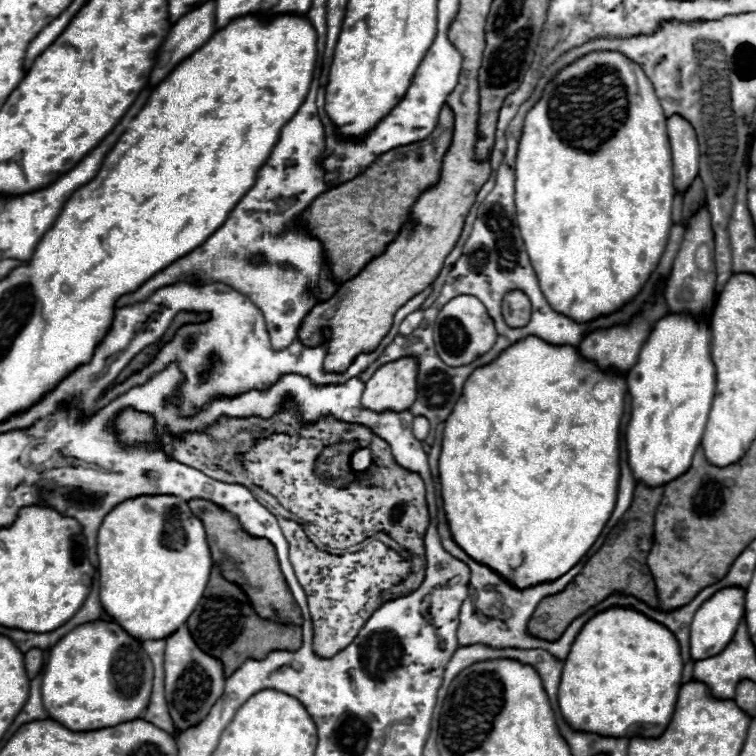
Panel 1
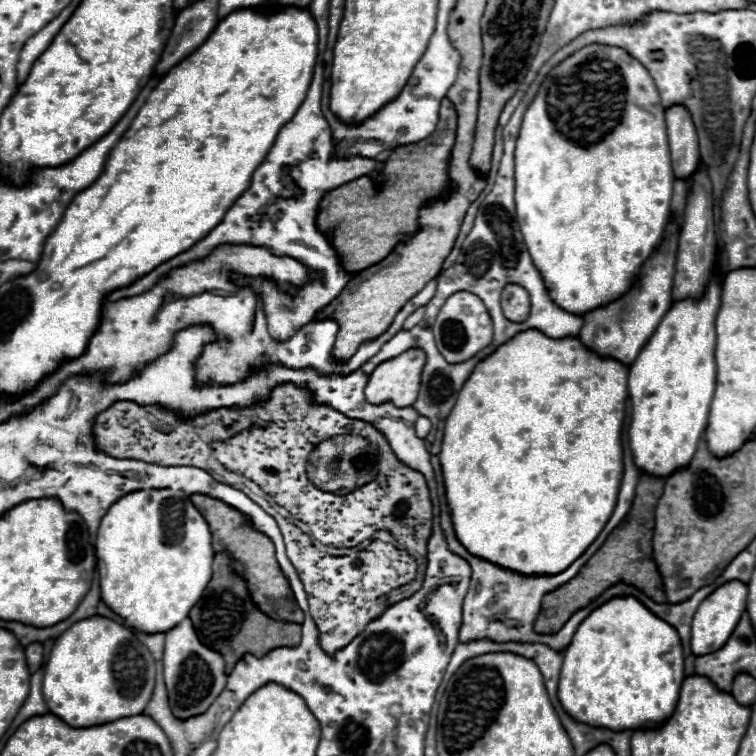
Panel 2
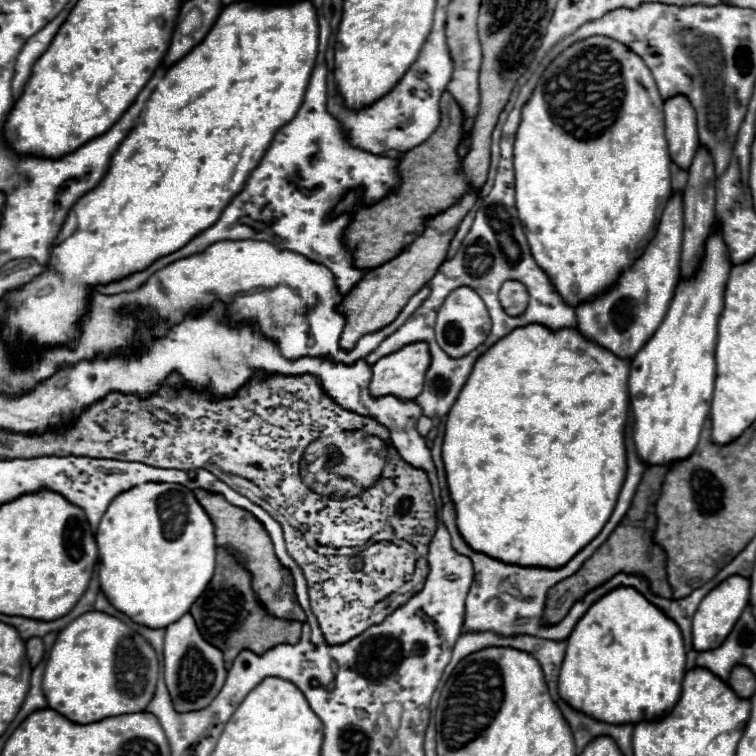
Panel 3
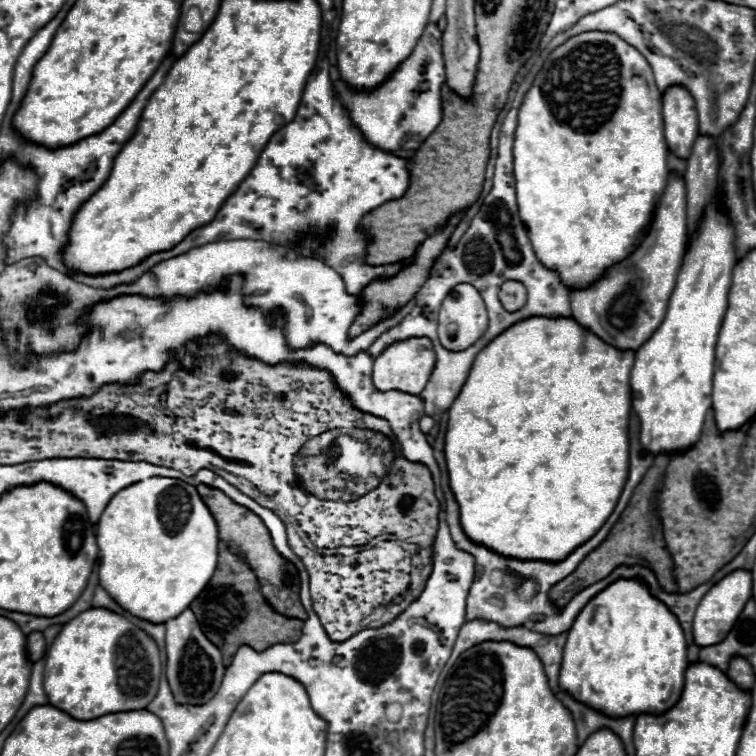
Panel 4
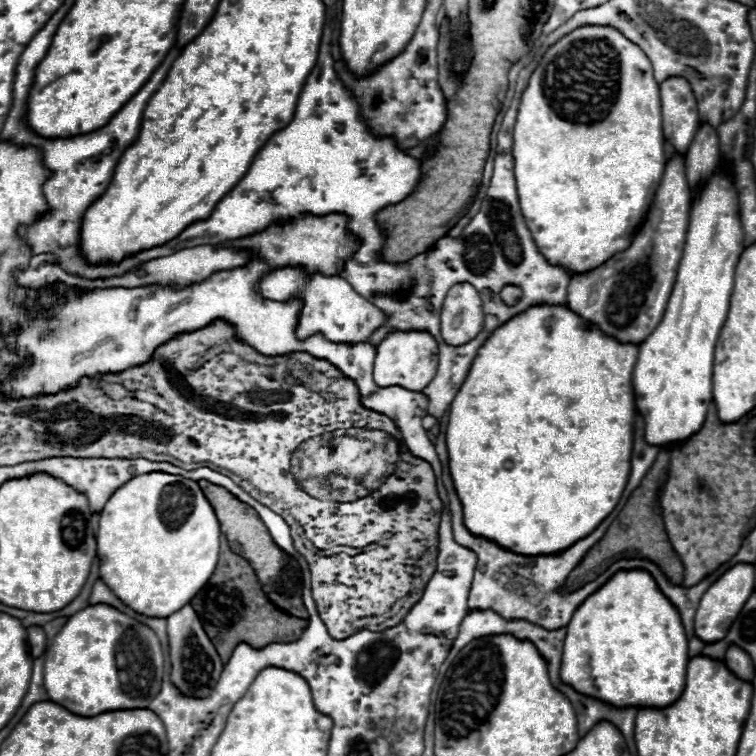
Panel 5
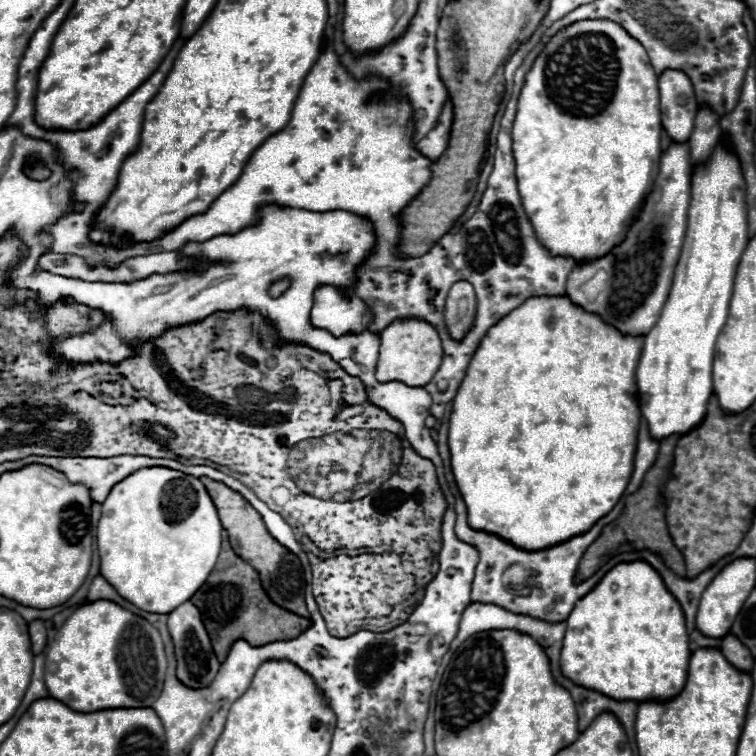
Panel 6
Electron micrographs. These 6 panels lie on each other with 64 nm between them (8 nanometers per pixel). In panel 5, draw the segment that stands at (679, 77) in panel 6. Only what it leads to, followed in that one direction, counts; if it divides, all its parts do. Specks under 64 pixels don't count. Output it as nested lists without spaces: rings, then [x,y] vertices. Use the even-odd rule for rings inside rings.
[[[670,76],[660,84],[662,116],[664,116],[664,136],[678,150],[688,150],[692,136],[698,128],[696,98],[686,78]]]

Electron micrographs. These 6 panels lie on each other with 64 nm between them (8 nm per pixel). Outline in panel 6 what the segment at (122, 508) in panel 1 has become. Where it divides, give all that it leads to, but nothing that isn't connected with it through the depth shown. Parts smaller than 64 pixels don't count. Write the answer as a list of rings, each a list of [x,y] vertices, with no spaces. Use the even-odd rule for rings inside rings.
[[[162,466],[140,468],[120,480],[102,502],[102,516],[98,522],[100,574],[120,596],[146,612],[168,614],[184,600],[190,600],[192,592],[196,592],[210,576],[220,554],[220,542],[222,522],[218,510],[208,496],[206,486],[196,476]]]

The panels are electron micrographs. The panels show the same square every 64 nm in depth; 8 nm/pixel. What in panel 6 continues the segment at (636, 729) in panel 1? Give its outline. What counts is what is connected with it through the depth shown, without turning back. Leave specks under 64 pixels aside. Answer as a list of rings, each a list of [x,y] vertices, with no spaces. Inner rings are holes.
[[[644,560],[620,562],[608,570],[602,580],[576,602],[566,620],[566,634],[562,644],[562,672],[576,684],[588,684],[614,700],[668,700],[676,696],[688,672],[690,644],[686,620],[680,602],[666,590],[660,574]]]

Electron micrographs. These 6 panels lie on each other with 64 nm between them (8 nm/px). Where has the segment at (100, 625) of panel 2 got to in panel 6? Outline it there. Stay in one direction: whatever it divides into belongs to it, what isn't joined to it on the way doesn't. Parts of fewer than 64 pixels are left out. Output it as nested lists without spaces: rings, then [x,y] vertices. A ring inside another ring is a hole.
[[[110,600],[80,606],[48,641],[44,654],[48,694],[76,712],[150,708],[162,692],[168,668],[160,632],[148,620]]]

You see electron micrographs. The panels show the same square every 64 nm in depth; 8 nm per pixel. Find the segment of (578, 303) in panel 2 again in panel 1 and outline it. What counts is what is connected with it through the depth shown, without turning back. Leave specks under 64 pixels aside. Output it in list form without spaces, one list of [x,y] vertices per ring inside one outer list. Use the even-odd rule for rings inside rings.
[[[588,52],[576,62],[562,68],[546,86],[540,100],[534,108],[528,110],[524,118],[522,136],[518,142],[516,154],[516,220],[520,234],[526,244],[526,252],[536,268],[536,276],[540,280],[542,292],[546,300],[560,314],[574,318],[576,322],[588,322],[602,314],[610,314],[628,304],[648,282],[650,274],[656,270],[672,228],[672,200],[674,200],[674,182],[672,182],[672,156],[666,134],[666,116],[656,98],[654,86],[644,74],[644,70],[624,56],[622,52]]]

